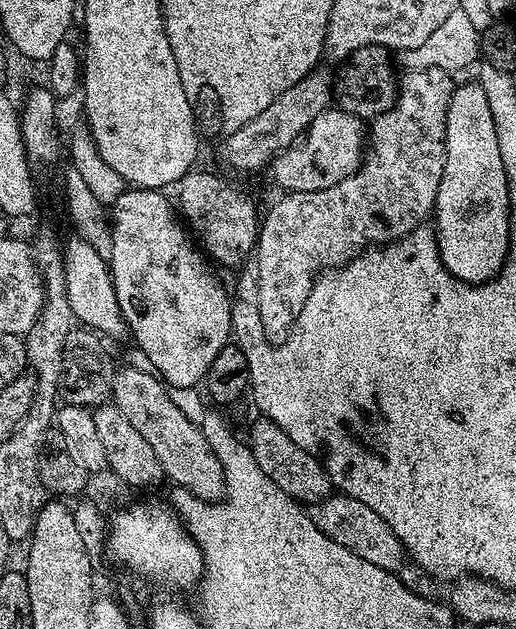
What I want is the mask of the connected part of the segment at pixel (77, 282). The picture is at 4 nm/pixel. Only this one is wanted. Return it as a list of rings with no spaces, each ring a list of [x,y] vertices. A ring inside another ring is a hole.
[[[78,238],[66,241],[62,249],[63,269],[65,270],[65,290],[69,298],[69,306],[73,310],[76,321],[82,327],[99,333],[104,338],[119,336],[128,331],[126,322],[119,309],[117,294],[111,277],[111,265],[105,256],[89,245],[88,242]]]

